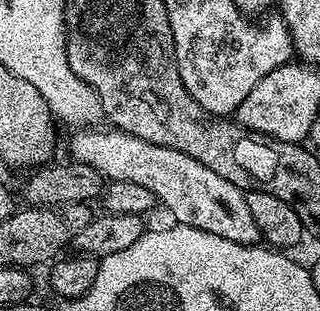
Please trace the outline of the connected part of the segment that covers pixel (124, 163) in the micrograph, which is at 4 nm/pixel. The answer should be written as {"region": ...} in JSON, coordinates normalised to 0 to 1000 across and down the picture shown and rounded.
{"region":[[[303,412],[244,415],[241,434],[219,450],[228,521],[291,531],[334,579],[409,579],[409,592],[447,592],[500,659],[506,650],[541,685],[538,711],[556,727],[622,733],[659,746],[659,759],[697,759],[697,772],[734,772],[734,785],[763,791],[797,791],[819,775],[797,707],[784,707],[769,614],[756,601],[547,476],[509,476],[434,450],[434,437],[409,437],[363,412],[291,415]]]}

